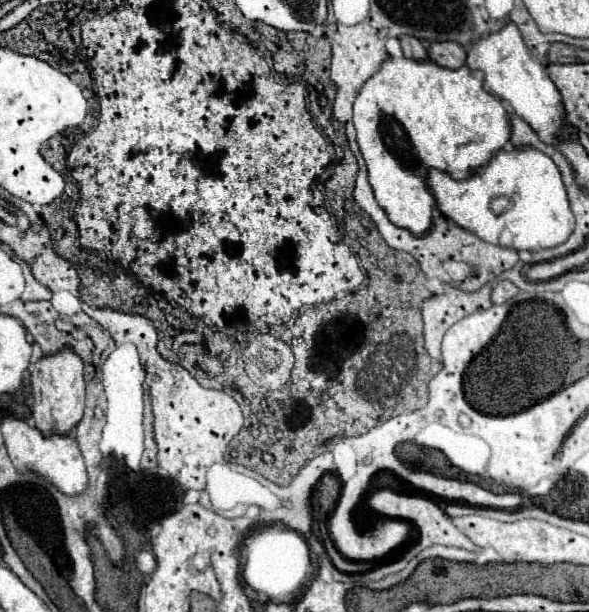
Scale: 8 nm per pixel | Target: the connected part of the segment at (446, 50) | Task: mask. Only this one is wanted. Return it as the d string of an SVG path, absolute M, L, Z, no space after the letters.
M430 42L428 54L430 54L432 62L436 62L438 66L444 66L444 68L450 68L450 70L462 68L466 62L466 50L456 42L442 42L442 44Z

